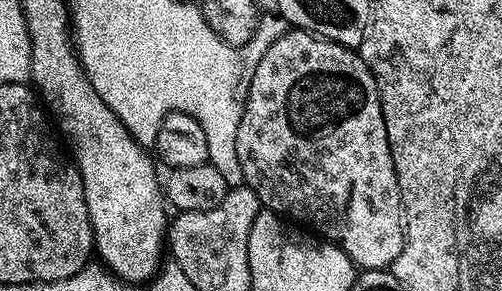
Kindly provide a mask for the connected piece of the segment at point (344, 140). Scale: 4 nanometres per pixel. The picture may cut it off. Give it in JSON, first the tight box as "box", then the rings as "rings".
{"box":[237,29,403,271],"rings":[[[298,29],[284,30],[281,37],[277,37],[273,41],[273,45],[269,45],[269,49],[259,60],[254,64],[253,70],[249,75],[249,82],[247,85],[247,102],[243,105],[243,116],[241,117],[241,125],[237,125],[237,161],[239,162],[237,171],[238,174],[243,174],[242,182],[253,189],[253,193],[257,193],[260,204],[268,211],[274,211],[277,215],[282,215],[288,220],[294,221],[296,224],[302,225],[304,228],[310,229],[314,234],[324,238],[329,243],[335,243],[344,251],[345,254],[352,259],[356,268],[363,271],[382,271],[390,268],[393,261],[397,261],[397,257],[403,248],[403,193],[401,188],[397,185],[397,173],[393,169],[393,155],[389,149],[389,137],[385,131],[387,124],[387,117],[381,113],[381,101],[379,100],[379,90],[375,84],[375,75],[371,68],[360,57],[358,50],[346,47],[340,43],[335,43],[332,39],[322,39],[320,35],[312,35],[310,31],[300,31]]]}

